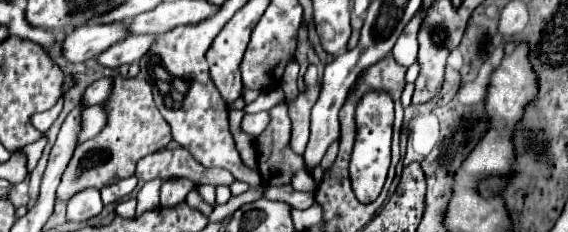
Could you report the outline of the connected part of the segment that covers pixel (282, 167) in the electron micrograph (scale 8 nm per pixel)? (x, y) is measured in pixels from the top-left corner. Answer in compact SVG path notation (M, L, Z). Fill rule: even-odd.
M286 103L270 109L270 125L258 137L260 173L268 185L290 185L296 171L304 169L304 157L290 147L290 117Z

